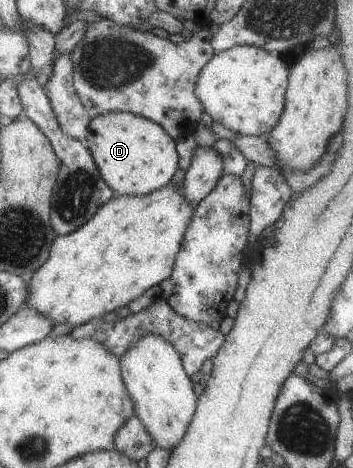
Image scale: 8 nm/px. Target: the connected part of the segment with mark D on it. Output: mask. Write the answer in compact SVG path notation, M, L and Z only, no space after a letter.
M109 112L95 116L87 124L85 148L93 158L101 179L115 195L142 196L168 184L178 168L178 157L173 140L151 120L130 113Z

